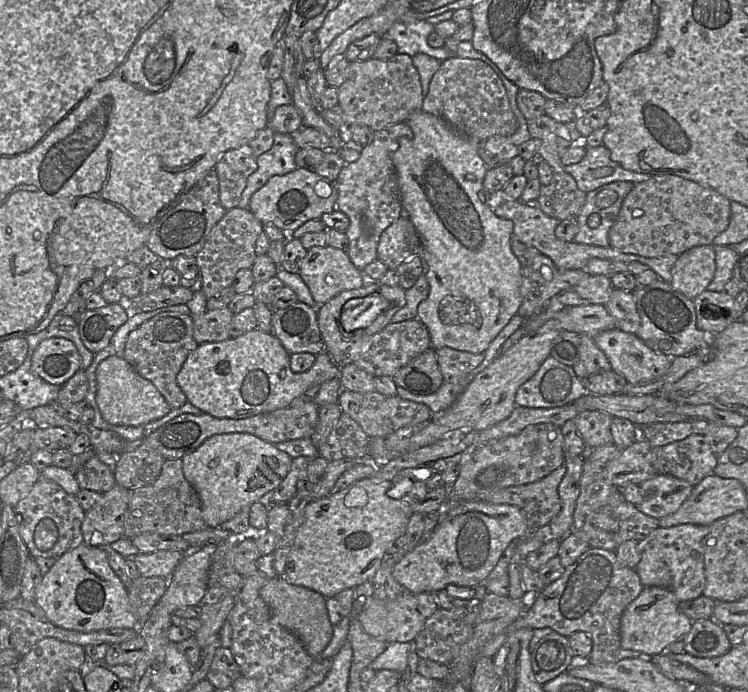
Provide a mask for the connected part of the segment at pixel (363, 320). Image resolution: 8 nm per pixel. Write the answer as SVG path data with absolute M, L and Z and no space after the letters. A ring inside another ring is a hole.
M378 293L352 298L342 308L340 324L346 332L366 328L386 308L387 301Z

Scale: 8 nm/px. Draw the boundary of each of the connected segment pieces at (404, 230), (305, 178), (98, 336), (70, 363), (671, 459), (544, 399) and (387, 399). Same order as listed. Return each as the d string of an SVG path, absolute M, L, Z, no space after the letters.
M399 217L382 232L377 259L388 269L396 269L411 257L419 256L421 251L420 238L412 221L408 217Z
M297 167L284 175L272 176L250 198L248 209L262 224L272 223L287 234L309 220L321 219L324 213L336 209L336 181L318 175L312 169Z
M126 302L108 303L104 307L82 312L79 321L81 340L93 354L98 353L109 345L115 332L130 314Z
M54 337L43 340L31 359L31 370L46 382L62 386L79 369L81 357L73 342Z
M690 435L656 449L659 473L679 478L692 486L713 473L717 457L710 450L704 435Z
M549 356L538 371L519 387L515 396L515 403L530 408L562 407L574 403L577 399L589 393L590 391L583 385L572 367Z
M343 389L338 404L341 411L357 422L369 437L386 437L404 426L422 425L432 419L432 411L427 405L377 391L358 393Z

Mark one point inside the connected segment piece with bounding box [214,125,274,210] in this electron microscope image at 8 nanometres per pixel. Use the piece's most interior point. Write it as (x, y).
(233, 168)

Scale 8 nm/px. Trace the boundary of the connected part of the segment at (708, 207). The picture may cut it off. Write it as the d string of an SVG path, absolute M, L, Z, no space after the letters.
M673 174L652 175L646 181L636 183L624 198L619 217L609 230L610 247L627 254L656 258L679 256L693 247L712 245L715 237L729 225L730 203L727 197L717 191L683 177Z

